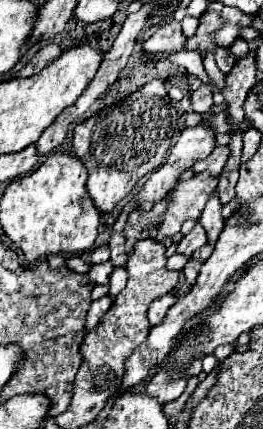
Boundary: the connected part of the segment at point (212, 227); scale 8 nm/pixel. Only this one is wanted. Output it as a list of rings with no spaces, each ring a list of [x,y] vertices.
[[[216,193],[208,201],[208,205],[206,205],[206,209],[204,209],[202,217],[200,217],[200,223],[204,225],[204,229],[208,233],[208,243],[214,245],[216,239],[220,237],[220,231],[224,229],[224,223],[226,223],[226,219],[222,217],[222,203],[220,203]]]

